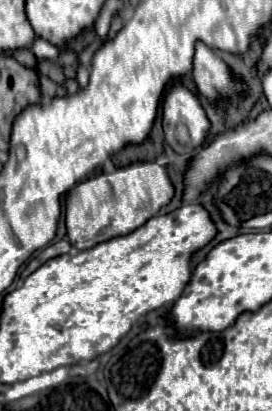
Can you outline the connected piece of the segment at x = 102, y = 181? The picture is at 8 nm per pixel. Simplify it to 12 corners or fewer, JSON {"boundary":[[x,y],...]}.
{"boundary":[[159,163],[95,175],[66,195],[71,245],[129,235],[169,205]]}

